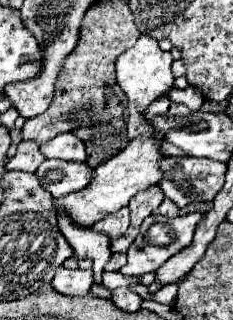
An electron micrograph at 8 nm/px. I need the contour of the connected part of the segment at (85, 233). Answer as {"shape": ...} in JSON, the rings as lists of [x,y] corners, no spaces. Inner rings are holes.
{"shape":[[[58,212],[58,226],[60,226],[62,234],[66,236],[66,240],[70,242],[70,246],[74,248],[74,254],[78,258],[92,258],[94,260],[94,268],[92,268],[94,270],[94,282],[102,282],[104,266],[112,256],[110,254],[110,238],[106,234],[102,234],[102,232],[94,232],[92,228],[82,228],[82,226],[74,224],[66,212]]]}

